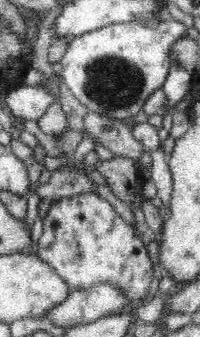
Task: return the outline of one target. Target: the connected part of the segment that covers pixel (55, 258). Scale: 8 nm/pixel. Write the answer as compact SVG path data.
M94 192L64 197L50 206L37 250L36 255L54 268L71 290L114 283L130 297L133 307L148 301L149 293L155 294L149 290L154 276L142 237L136 235L134 227L116 213L110 202Z

